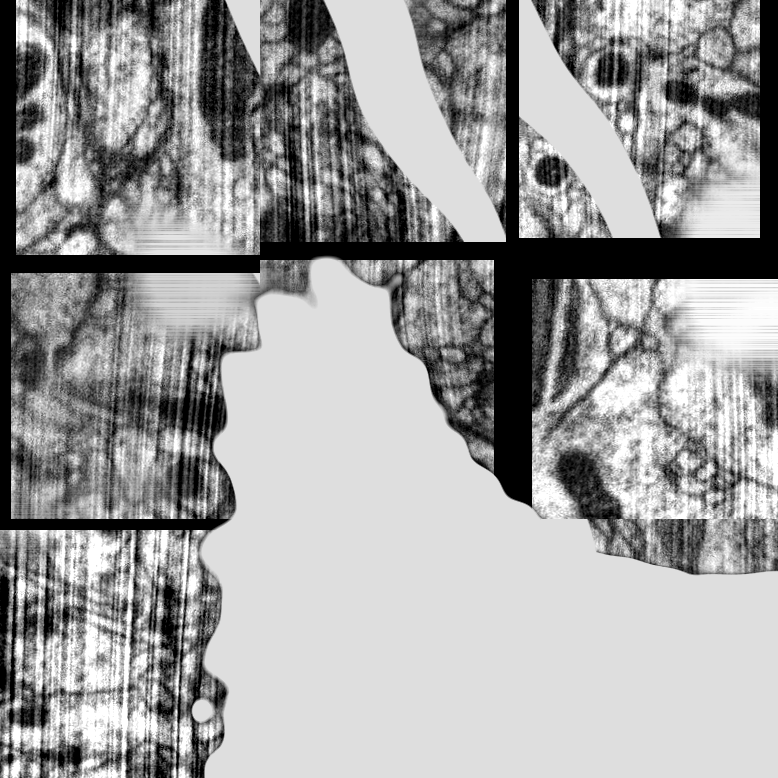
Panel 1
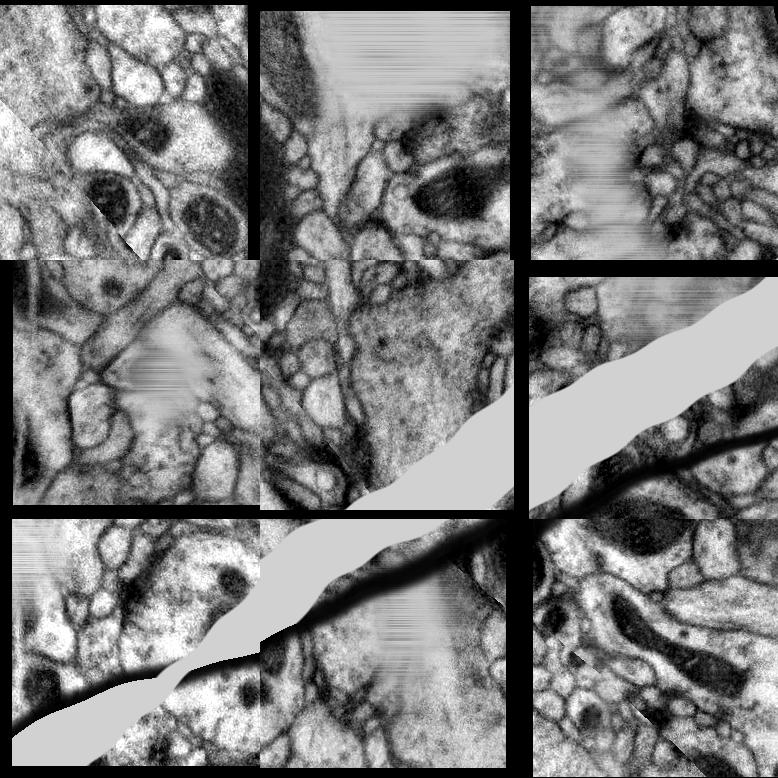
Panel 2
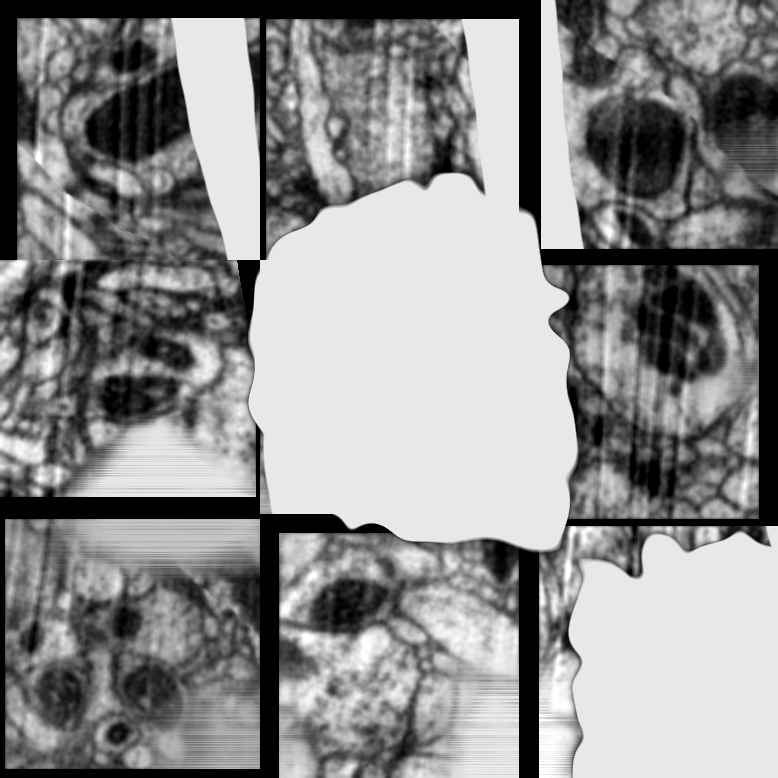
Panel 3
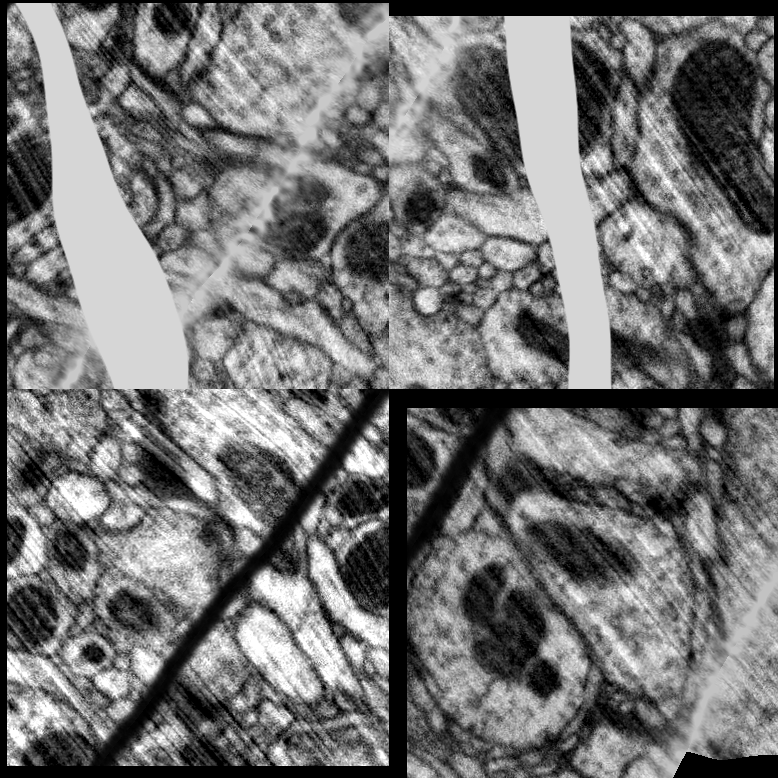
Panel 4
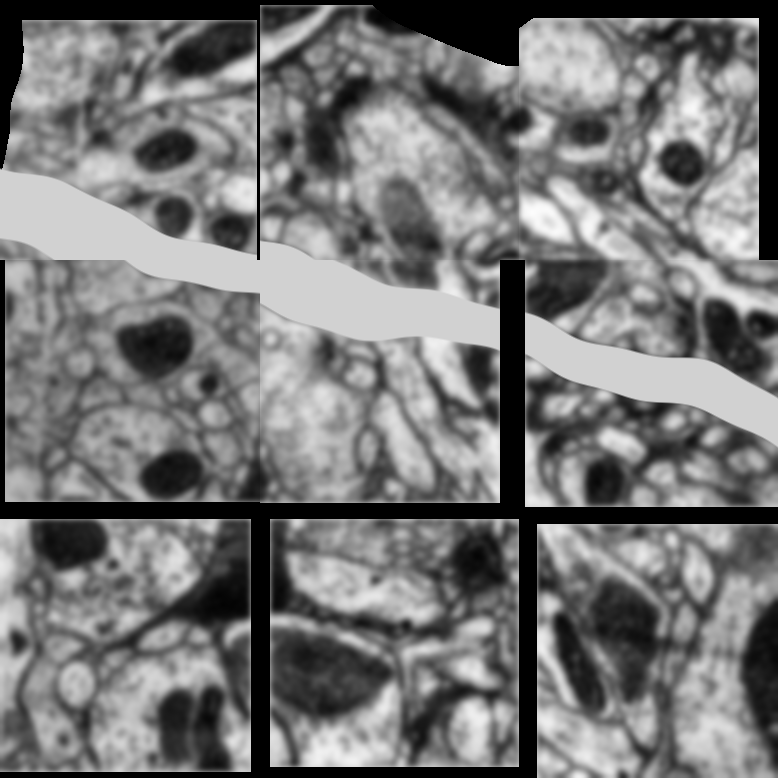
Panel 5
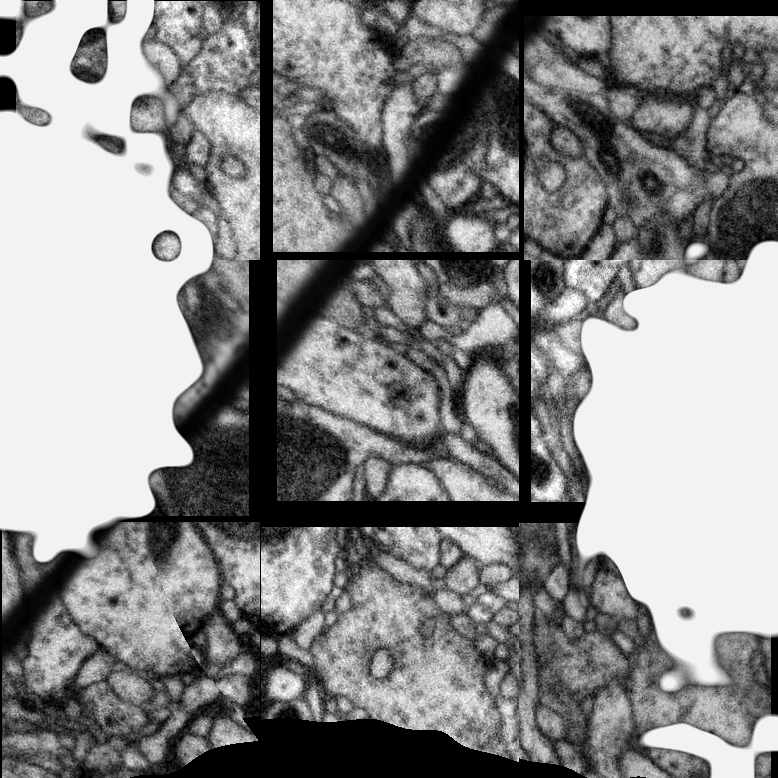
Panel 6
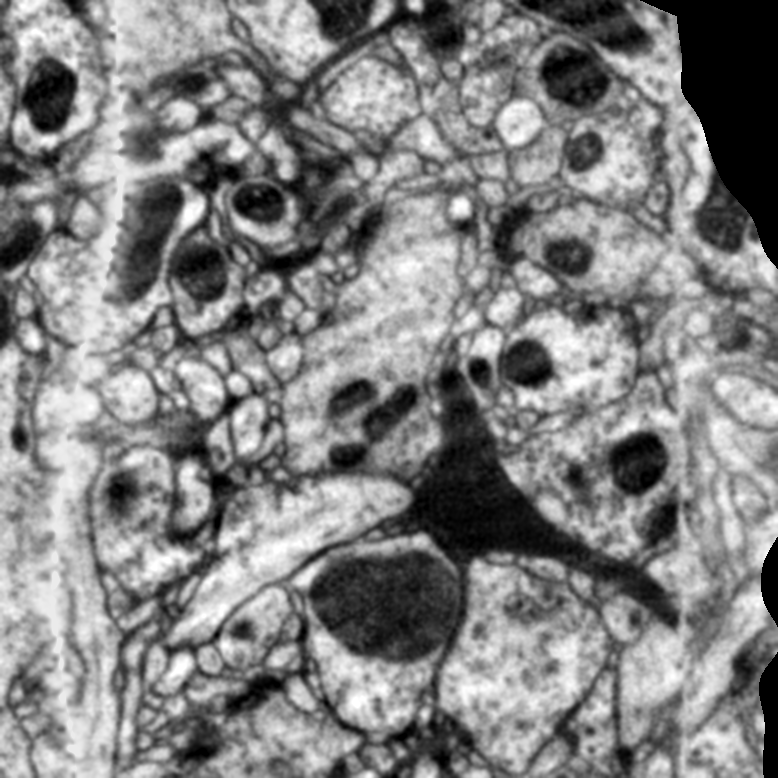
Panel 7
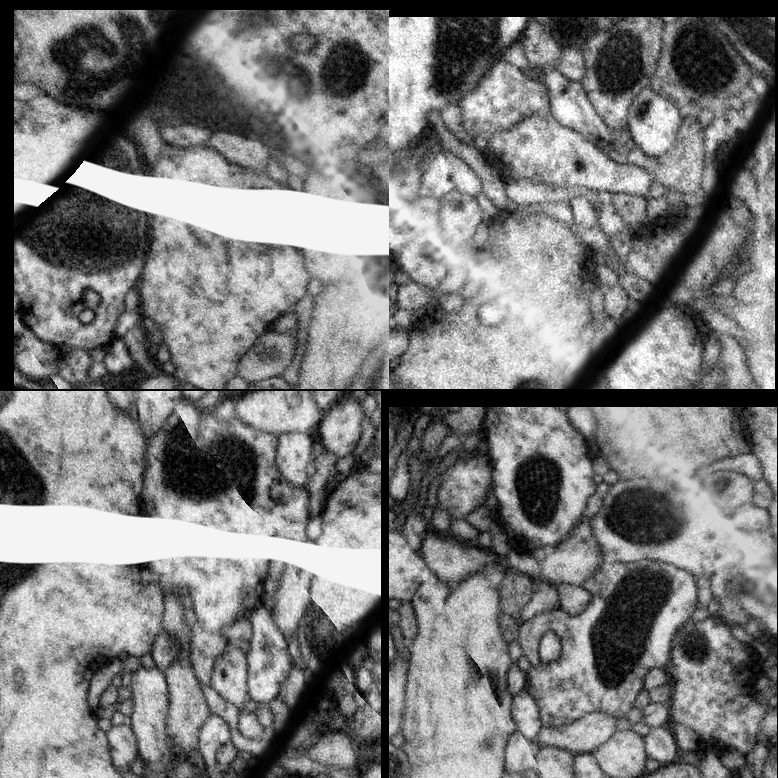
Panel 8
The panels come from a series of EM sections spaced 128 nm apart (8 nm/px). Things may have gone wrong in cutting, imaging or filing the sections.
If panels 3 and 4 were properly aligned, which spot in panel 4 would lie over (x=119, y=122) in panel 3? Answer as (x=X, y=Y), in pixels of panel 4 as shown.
(x=376, y=554)

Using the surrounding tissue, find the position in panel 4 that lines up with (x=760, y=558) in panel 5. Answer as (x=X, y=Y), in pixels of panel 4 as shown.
(x=298, y=375)

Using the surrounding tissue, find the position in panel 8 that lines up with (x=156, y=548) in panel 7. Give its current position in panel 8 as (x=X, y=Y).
(x=237, y=510)

